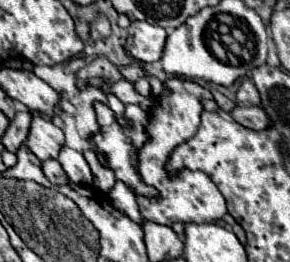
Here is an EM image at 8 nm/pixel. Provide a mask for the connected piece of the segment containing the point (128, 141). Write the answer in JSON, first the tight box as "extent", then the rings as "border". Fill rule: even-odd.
{"extent":[90,103,158,199],"border":[[[94,103],[94,109],[96,109],[96,115],[98,115],[98,123],[100,123],[100,131],[90,139],[92,147],[98,151],[100,155],[100,161],[110,165],[116,173],[116,179],[122,179],[124,183],[128,183],[138,195],[146,195],[150,199],[156,199],[158,191],[144,185],[140,181],[140,175],[138,175],[138,169],[136,169],[136,153],[138,149],[142,147],[142,143],[146,141],[148,133],[146,133],[146,125],[148,125],[148,113],[140,107],[140,105],[129,104],[126,105],[126,119],[130,121],[130,129],[122,129],[116,119],[114,119],[114,113],[108,109],[108,105],[102,105],[102,103]]]}

